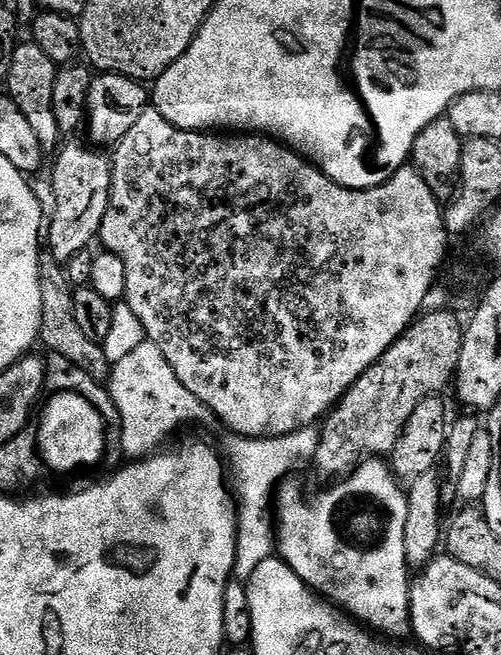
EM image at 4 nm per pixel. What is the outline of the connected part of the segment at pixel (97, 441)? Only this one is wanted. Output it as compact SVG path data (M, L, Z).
M74 396L56 398L36 426L37 457L52 472L68 474L81 466L94 466L104 454L104 422L95 403L86 404Z

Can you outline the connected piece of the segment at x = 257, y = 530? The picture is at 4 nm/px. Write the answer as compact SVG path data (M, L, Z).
M313 426L310 428L300 428L297 432L292 433L290 436L266 436L263 438L253 438L251 436L237 436L235 434L228 434L228 437L224 440L224 448L222 447L222 456L226 461L227 467L232 467L232 480L236 483L236 500L234 496L234 504L238 511L234 516L234 525L235 525L235 547L236 547L236 565L232 567L232 576L235 577L237 581L247 582L250 578L250 574L254 574L254 570L258 568L258 566L262 566L262 562L266 562L270 559L274 552L274 528L270 523L268 525L268 512L270 516L270 499L273 497L274 491L277 489L276 483L279 482L280 479L283 478L284 475L287 474L288 471L291 470L292 467L295 466L299 460L308 460L311 461L313 457L316 455L316 447L318 446L318 442L320 441L320 428Z

